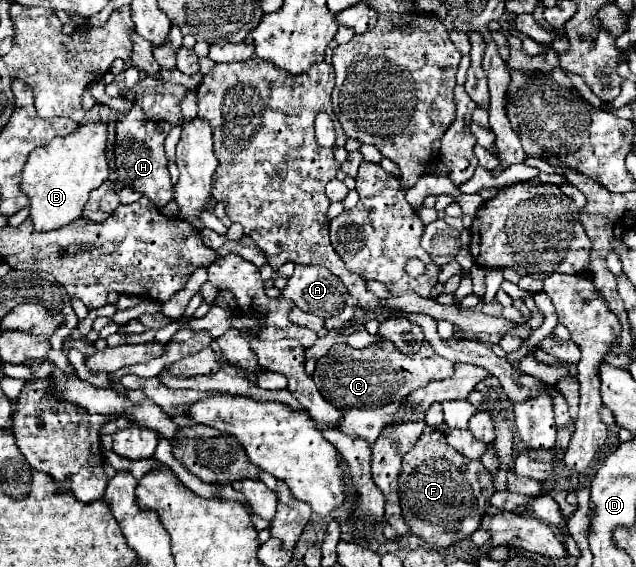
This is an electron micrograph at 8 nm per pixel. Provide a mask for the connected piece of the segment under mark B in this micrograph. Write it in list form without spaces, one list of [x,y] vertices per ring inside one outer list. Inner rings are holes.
[[[90,119],[66,137],[56,137],[48,145],[30,153],[22,171],[22,193],[30,199],[30,221],[36,231],[52,231],[82,215],[82,209],[90,197],[90,191],[100,187],[108,179],[106,147],[106,123],[102,119]]]

